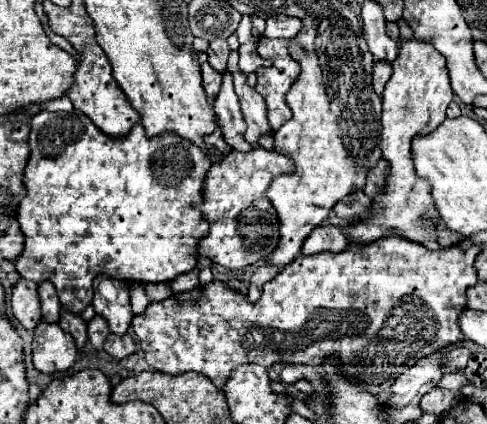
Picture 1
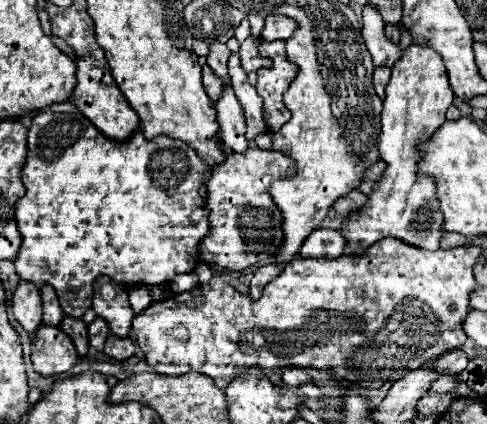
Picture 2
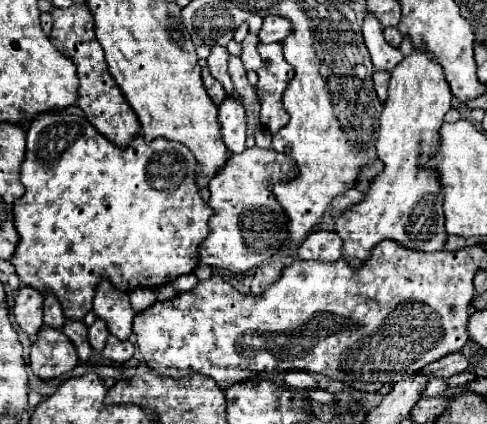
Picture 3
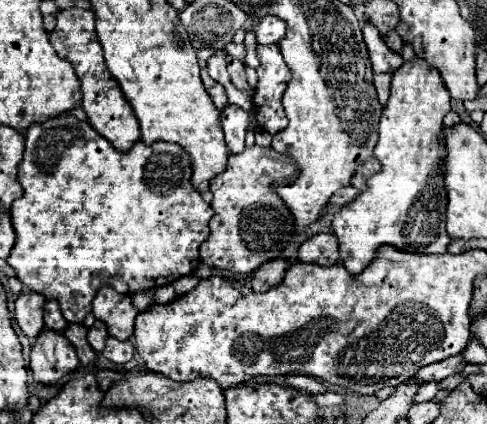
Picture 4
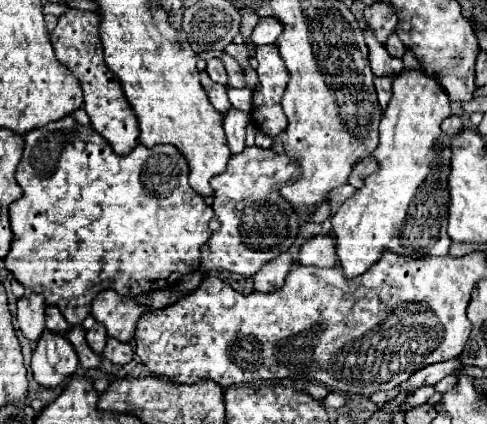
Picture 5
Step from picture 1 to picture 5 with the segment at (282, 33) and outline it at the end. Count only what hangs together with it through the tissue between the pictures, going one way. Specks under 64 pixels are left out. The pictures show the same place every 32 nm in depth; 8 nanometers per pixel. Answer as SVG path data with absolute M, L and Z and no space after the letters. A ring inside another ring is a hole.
M260 18L260 22L252 32L252 44L254 46L274 44L280 34L282 34L282 24L276 18Z

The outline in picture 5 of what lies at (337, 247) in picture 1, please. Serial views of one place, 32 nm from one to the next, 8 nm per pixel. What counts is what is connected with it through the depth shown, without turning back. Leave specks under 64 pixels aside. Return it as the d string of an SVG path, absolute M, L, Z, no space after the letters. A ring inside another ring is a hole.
M314 236L310 238L298 256L298 262L304 266L318 266L318 268L332 268L338 264L336 246L332 236Z

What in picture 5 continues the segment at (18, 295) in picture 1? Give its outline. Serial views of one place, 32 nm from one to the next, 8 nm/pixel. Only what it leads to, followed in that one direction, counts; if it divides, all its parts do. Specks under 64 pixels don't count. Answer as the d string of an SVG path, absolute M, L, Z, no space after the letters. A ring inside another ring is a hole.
M28 294L18 300L18 324L30 342L36 342L44 332L44 308L46 302L40 294Z

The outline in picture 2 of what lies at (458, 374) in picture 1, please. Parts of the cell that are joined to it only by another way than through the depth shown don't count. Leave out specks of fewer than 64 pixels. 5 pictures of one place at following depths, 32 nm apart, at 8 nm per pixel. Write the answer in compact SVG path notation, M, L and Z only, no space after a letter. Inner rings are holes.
M443 374L439 378L436 378L432 384L430 384L430 390L428 392L448 392L460 384L457 376L449 374Z

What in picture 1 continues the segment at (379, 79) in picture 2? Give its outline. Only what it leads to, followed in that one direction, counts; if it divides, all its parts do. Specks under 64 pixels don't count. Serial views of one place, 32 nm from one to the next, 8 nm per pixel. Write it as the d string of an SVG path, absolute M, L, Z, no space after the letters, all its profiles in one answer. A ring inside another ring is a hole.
M376 62L374 64L374 90L378 96L382 96L382 90L384 90L384 84L390 80L390 74L392 74L392 66L388 62Z

